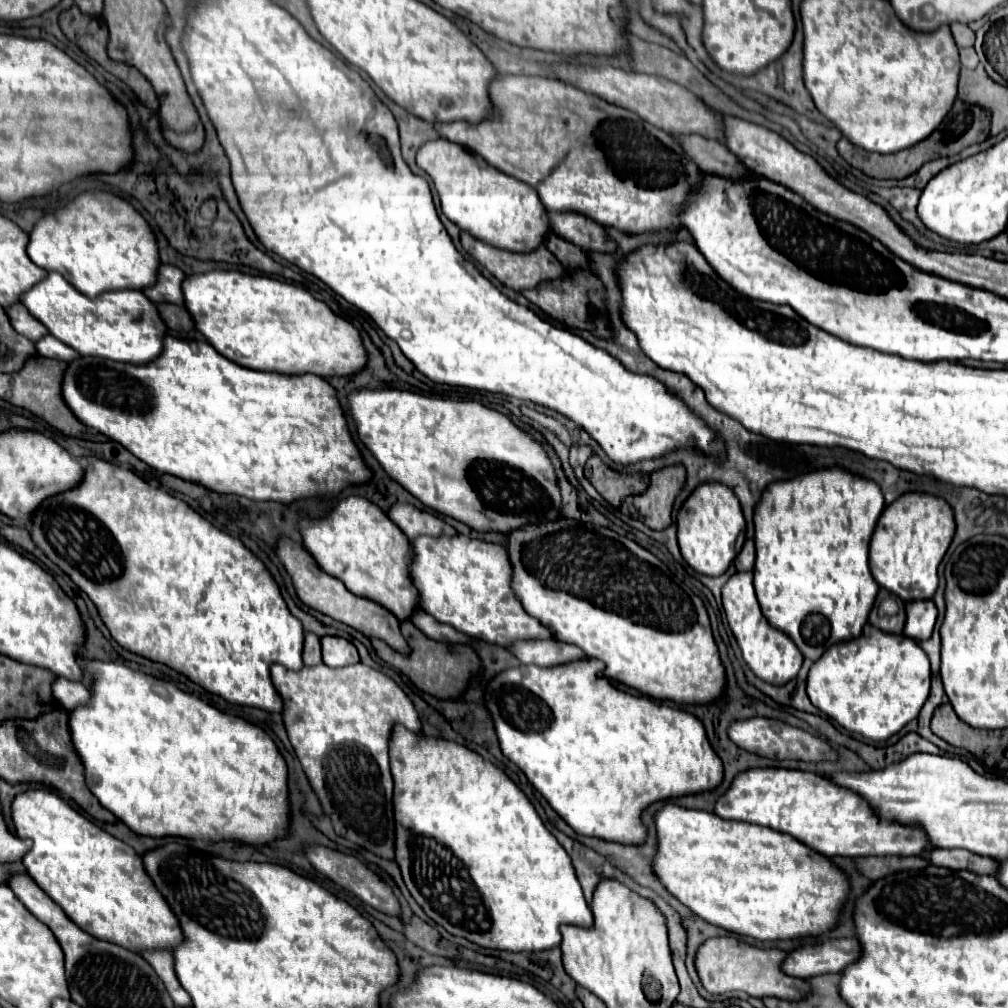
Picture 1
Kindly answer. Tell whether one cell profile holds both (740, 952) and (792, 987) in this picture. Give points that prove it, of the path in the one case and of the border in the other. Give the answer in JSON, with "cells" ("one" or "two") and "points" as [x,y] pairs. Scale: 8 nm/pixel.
{"cells":"one","points":[[778,989]]}

